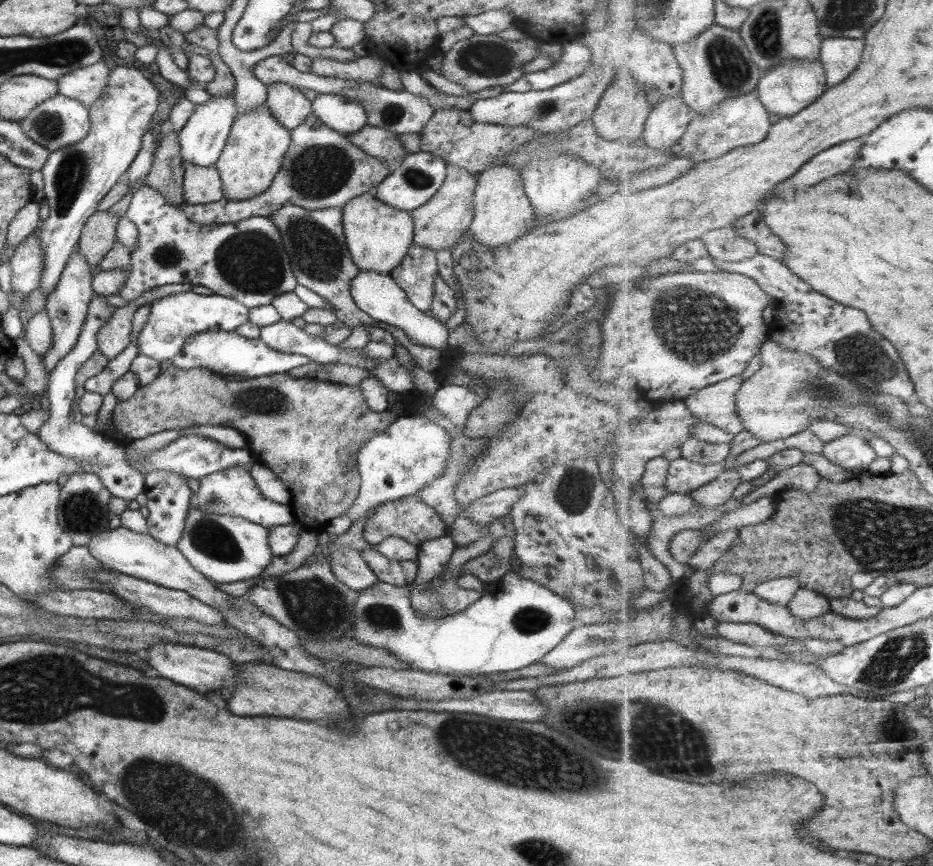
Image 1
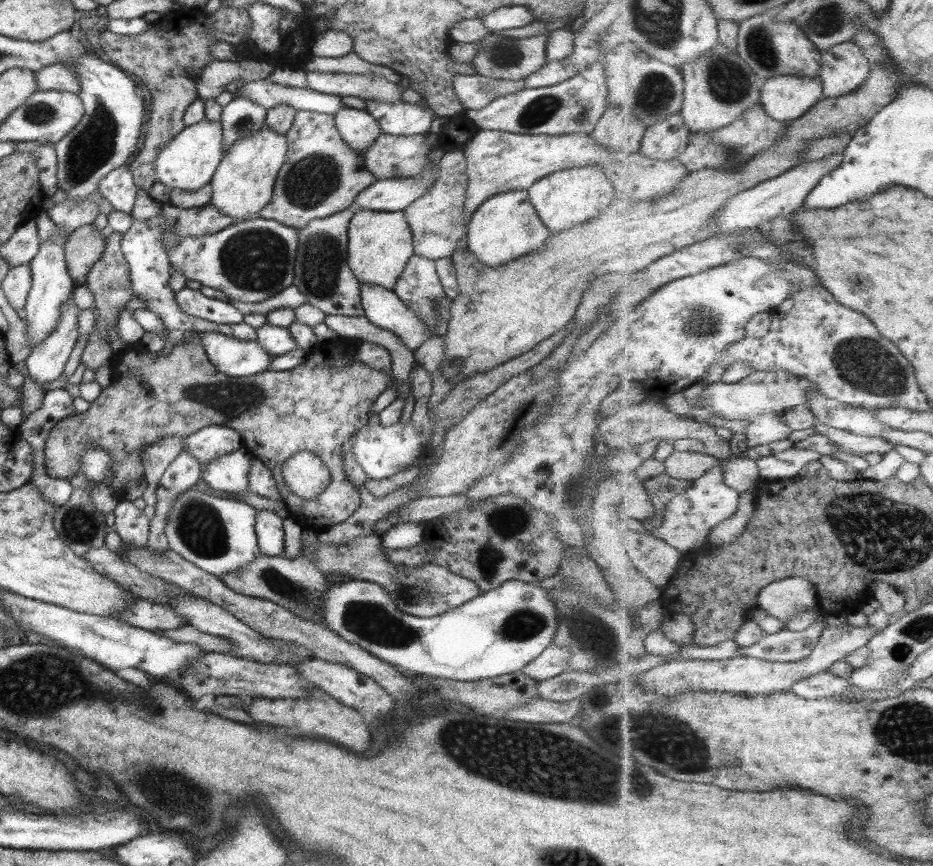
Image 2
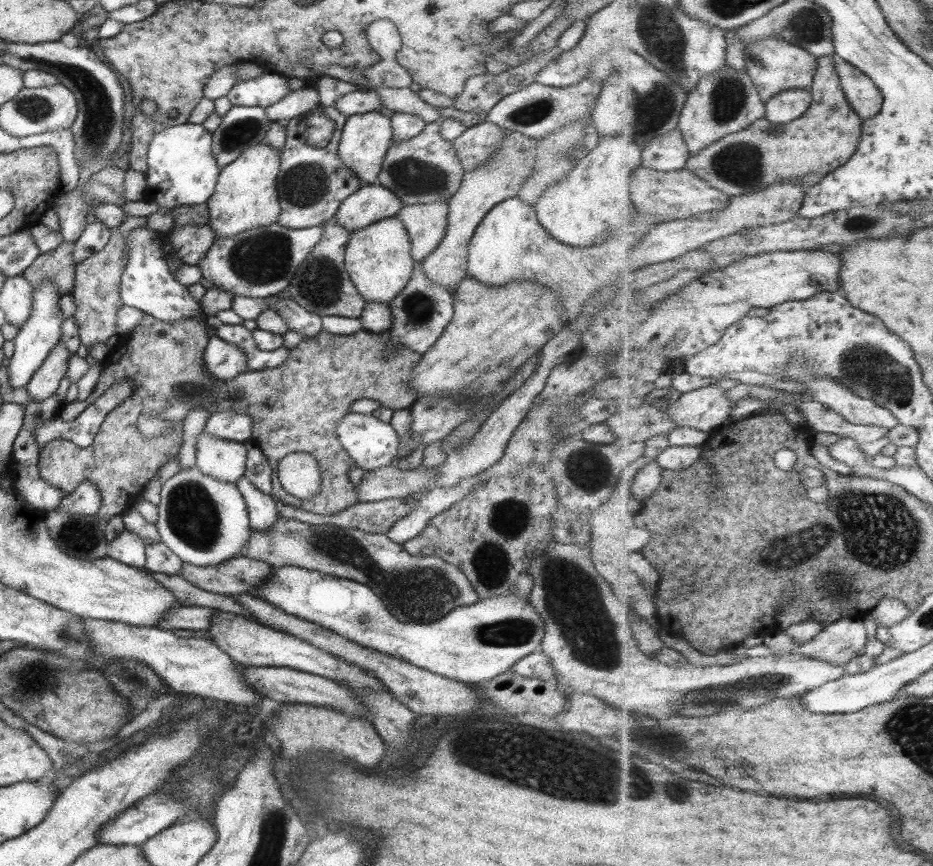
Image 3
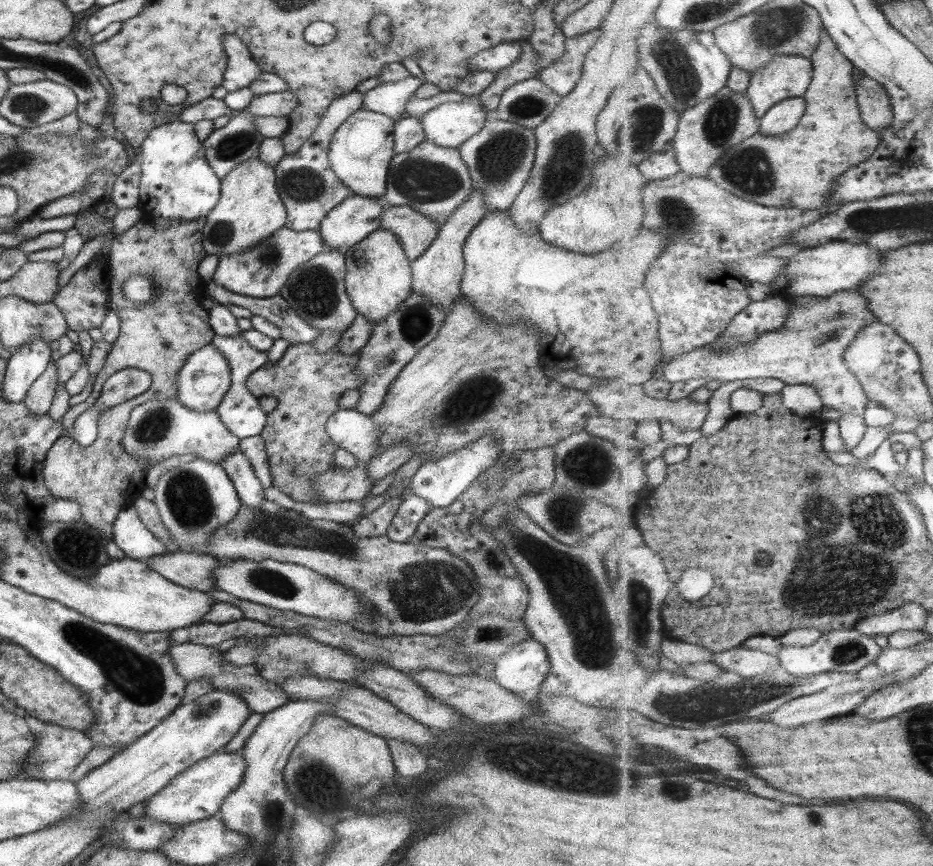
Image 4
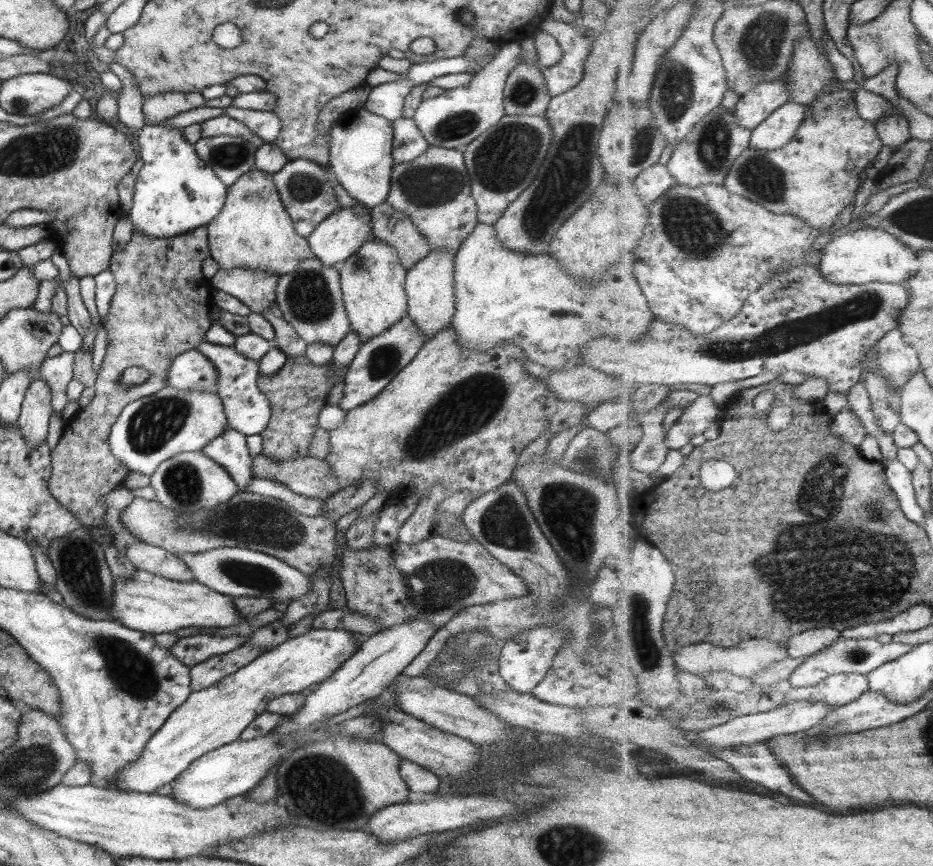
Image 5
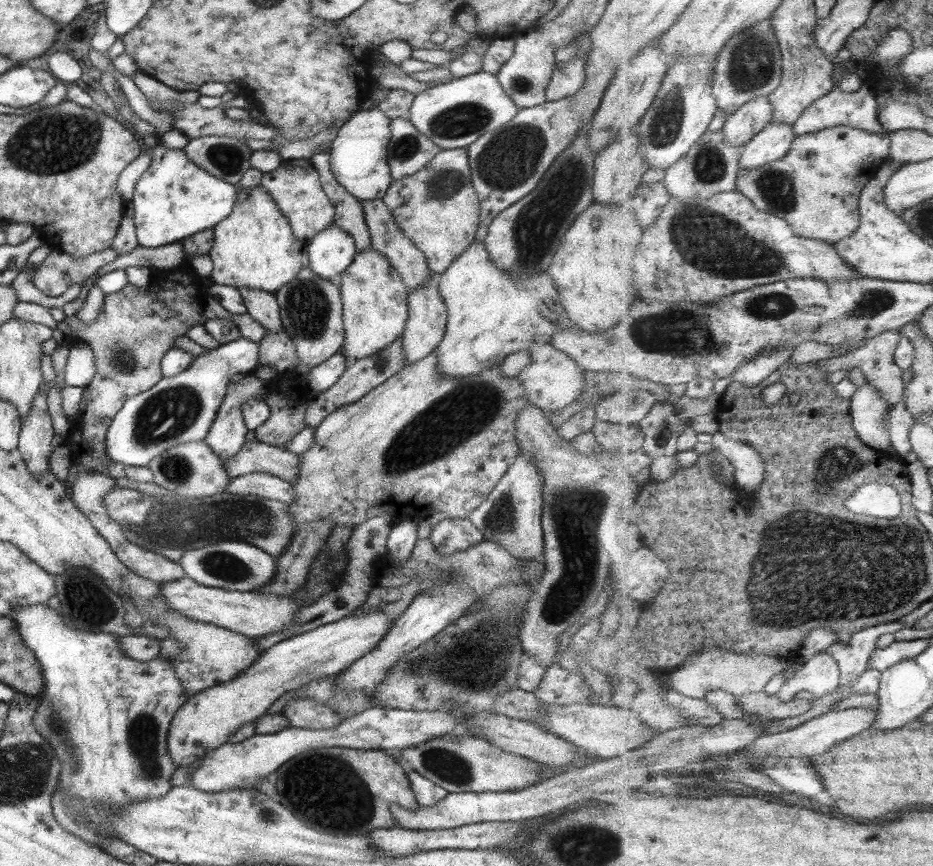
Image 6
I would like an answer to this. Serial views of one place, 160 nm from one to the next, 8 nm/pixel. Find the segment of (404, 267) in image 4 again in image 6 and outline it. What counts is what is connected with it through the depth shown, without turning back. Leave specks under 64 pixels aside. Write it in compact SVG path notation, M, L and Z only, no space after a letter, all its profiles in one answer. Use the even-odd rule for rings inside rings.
M367 248L356 253L337 278L337 285L344 330L340 351L345 358L355 360L371 356L402 336L408 316L407 292L399 273L380 252Z

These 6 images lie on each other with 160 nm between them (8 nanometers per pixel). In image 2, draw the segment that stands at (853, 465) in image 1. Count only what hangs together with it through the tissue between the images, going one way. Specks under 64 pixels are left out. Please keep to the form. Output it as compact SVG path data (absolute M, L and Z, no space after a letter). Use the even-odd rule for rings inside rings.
M817 420L814 423L815 430L828 437L834 444L837 444L839 450L856 455L865 456L865 454L871 454L871 452L884 455L886 452L892 451L893 447L897 445L882 436L861 436L847 430L827 426L827 424L822 424Z

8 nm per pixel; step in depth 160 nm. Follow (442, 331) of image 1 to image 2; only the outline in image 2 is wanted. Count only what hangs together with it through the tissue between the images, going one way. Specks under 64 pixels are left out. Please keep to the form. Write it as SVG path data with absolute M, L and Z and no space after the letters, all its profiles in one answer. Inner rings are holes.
M359 284L359 293L364 318L370 324L392 332L411 352L427 341L428 326L415 316L415 312L407 310L392 291Z

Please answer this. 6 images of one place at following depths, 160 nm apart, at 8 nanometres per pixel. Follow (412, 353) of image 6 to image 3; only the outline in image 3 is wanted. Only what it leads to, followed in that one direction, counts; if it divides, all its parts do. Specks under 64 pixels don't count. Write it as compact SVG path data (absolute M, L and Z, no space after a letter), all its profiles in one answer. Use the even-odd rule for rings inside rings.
M507 131L486 161L462 174L459 188L447 200L448 213L444 238L431 254L420 261L420 267L424 270L423 276L431 280L431 284L439 284L439 288L448 290L455 288L459 280L467 276L468 244L478 222L494 204L516 196L520 186L532 175L532 168L536 164L534 158L536 139L523 136L519 132Z

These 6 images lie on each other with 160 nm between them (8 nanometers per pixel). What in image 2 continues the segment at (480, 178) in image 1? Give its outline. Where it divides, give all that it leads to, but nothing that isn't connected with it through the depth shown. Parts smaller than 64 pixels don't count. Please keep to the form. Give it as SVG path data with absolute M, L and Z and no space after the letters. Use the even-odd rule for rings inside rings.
M511 189L488 196L471 212L466 224L466 248L479 263L499 267L515 257L538 251L550 233L531 206L527 191Z

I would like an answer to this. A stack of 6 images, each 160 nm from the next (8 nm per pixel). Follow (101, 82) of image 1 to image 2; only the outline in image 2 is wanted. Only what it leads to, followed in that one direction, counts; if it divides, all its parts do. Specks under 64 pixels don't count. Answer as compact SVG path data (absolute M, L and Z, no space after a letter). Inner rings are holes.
M50 64L33 73L39 91L63 91L79 94L80 84L75 72L64 64Z

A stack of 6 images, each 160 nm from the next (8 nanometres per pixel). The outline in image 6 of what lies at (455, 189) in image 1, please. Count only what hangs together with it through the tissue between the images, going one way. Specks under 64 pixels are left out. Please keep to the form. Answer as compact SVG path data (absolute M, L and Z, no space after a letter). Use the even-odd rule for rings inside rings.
M382 199L359 200L364 214L364 221L370 236L369 248L380 252L388 263L399 273L406 292L411 292L413 288L421 286L427 280L430 270L426 265L425 255L409 240L403 231L397 228L392 214L387 210Z

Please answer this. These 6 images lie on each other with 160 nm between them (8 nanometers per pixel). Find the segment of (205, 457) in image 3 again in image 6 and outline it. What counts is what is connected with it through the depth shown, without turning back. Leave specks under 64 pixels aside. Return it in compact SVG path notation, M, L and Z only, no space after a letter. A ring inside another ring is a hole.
M238 337L236 340L220 345L215 349L205 350L203 355L193 358L189 368L183 369L171 378L162 377L149 390L128 398L111 420L107 429L104 438L107 456L113 462L125 466L143 467L148 466L152 458L159 456L162 452L165 452L168 448L173 448L177 444L204 440L209 427L215 421L216 413L223 402L232 374L251 372L258 365L257 349L259 349L257 343Z

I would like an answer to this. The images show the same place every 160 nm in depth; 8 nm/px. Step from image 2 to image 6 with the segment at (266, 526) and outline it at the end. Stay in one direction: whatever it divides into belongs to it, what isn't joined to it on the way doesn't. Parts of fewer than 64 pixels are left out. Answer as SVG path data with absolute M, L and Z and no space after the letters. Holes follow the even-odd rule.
M249 372L244 378L228 385L215 421L203 440L222 461L235 456L245 444L248 431L241 417L242 402L249 397L265 398L268 382L269 380L259 380Z

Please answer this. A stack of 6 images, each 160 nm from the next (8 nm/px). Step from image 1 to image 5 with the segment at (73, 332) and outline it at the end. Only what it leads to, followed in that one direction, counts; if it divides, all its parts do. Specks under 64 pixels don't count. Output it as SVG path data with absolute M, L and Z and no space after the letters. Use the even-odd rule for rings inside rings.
M41 378L31 381L26 388L16 422L30 447L36 448L39 443L45 442L49 418L53 413L50 402L49 385Z

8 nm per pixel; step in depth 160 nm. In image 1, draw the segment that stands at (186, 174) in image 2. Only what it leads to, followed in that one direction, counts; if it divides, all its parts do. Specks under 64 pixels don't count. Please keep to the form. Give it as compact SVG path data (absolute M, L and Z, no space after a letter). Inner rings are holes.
M231 93L228 95L210 95L206 101L194 105L187 122L177 132L183 165L187 163L200 167L213 165L221 149L225 146L235 115L236 104Z

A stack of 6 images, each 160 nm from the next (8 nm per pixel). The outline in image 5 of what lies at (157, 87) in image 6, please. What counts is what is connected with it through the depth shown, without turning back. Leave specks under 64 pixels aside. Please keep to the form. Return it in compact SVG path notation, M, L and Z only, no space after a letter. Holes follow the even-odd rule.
M160 92L143 99L142 113L145 125L156 125L175 114L206 104L199 92Z

